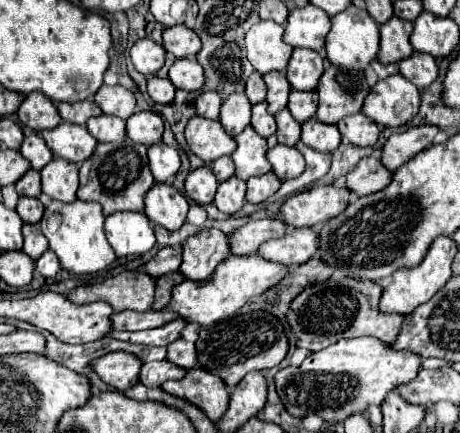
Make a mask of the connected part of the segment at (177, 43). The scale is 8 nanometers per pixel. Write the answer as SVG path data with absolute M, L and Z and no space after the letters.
M174 25L174 27L168 27L164 29L162 33L162 45L168 53L172 53L176 59L182 59L182 57L188 57L188 55L196 55L202 47L200 43L200 37L188 29L186 25Z

